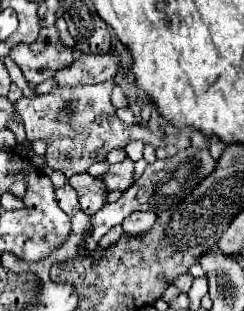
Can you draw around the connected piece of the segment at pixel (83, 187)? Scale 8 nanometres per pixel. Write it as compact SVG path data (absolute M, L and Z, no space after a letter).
M89 173L85 175L73 175L69 179L69 183L75 187L75 191L79 193L79 203L81 209L87 215L93 215L95 211L99 211L105 203L107 203L107 195L109 189L105 187L105 183L97 177L91 177Z

